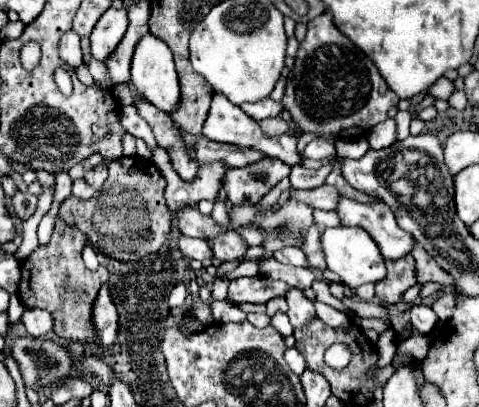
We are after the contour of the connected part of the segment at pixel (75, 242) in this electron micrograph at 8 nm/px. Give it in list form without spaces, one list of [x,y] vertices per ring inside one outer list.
[[[57,216],[55,230],[49,244],[35,248],[21,264],[21,280],[19,280],[19,298],[25,308],[43,308],[53,316],[53,332],[61,338],[71,338],[77,342],[95,342],[91,328],[91,304],[99,292],[99,288],[107,282],[107,268],[97,268],[91,272],[81,258],[81,250],[85,248],[87,236],[69,226],[65,220]]]

